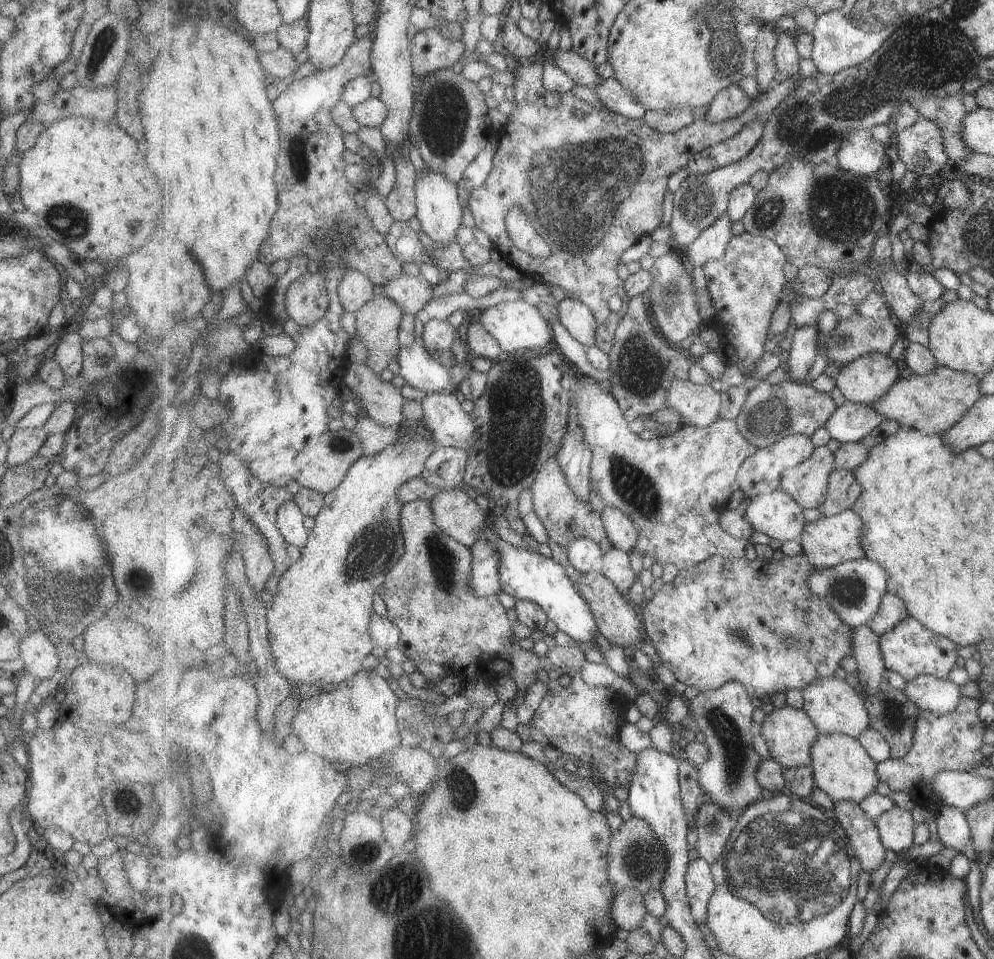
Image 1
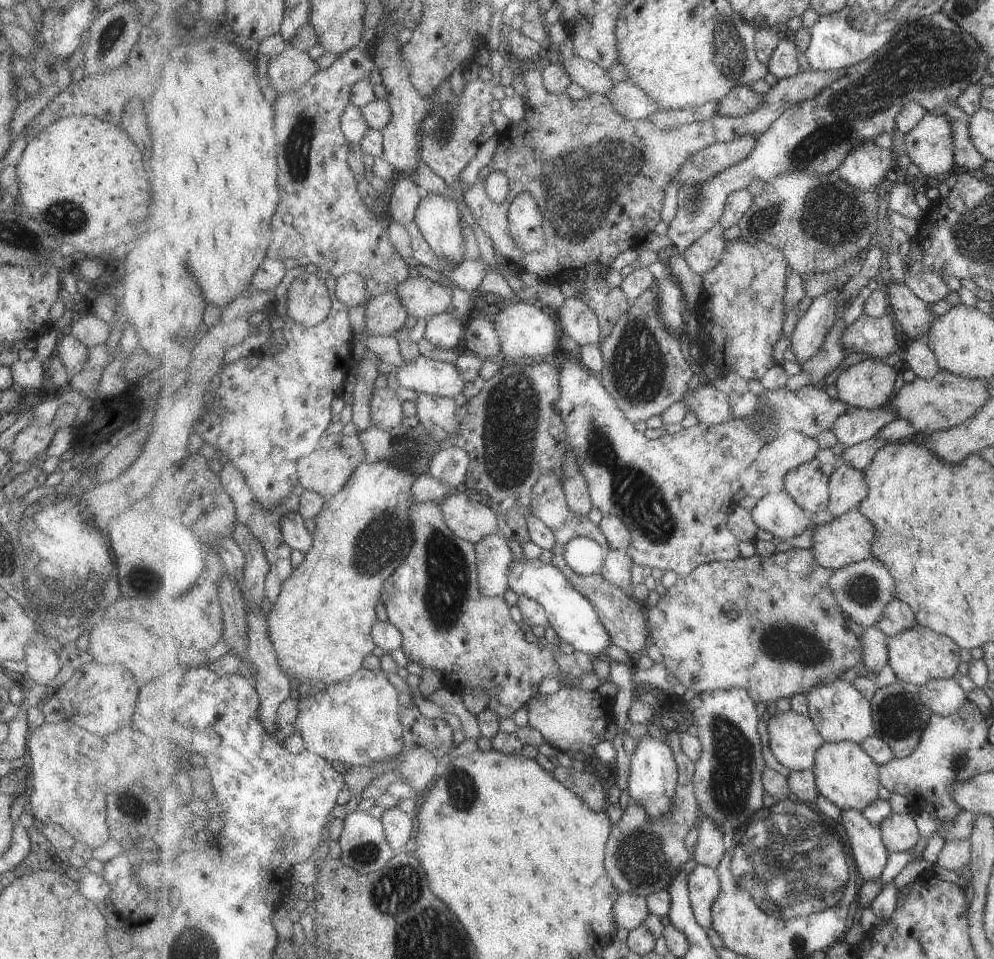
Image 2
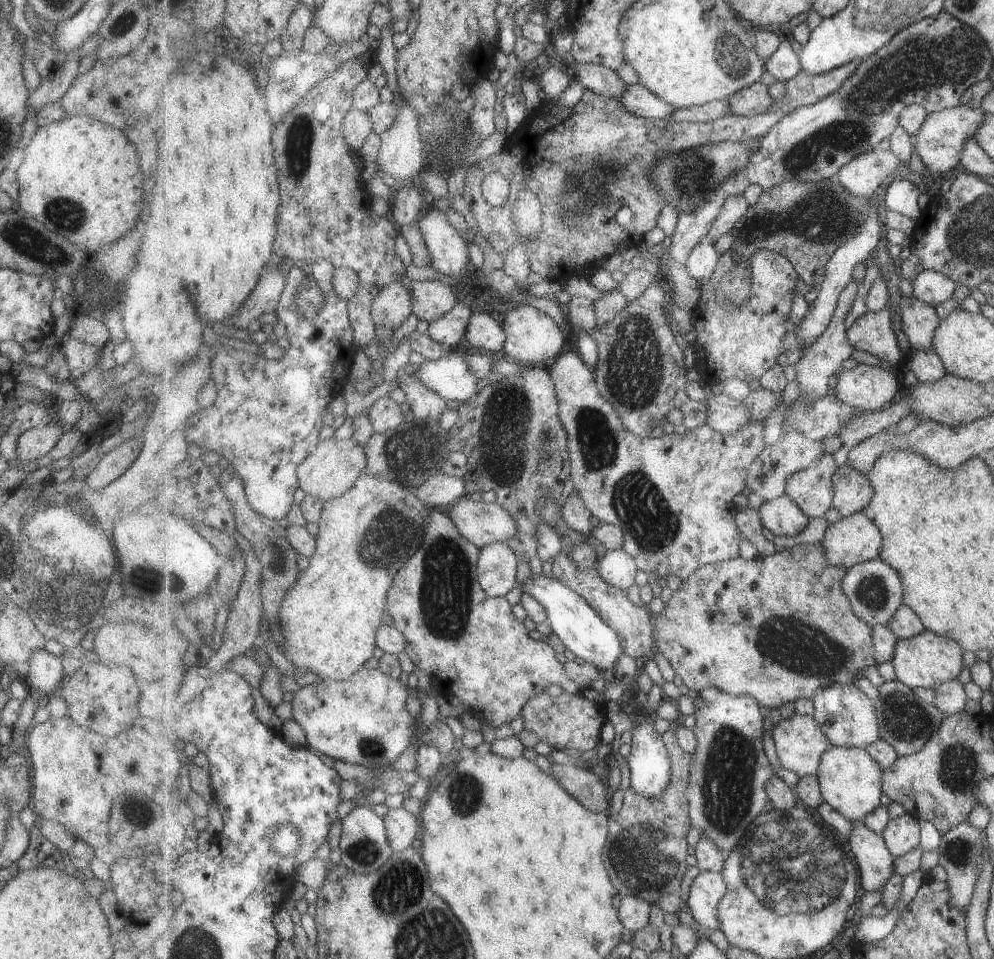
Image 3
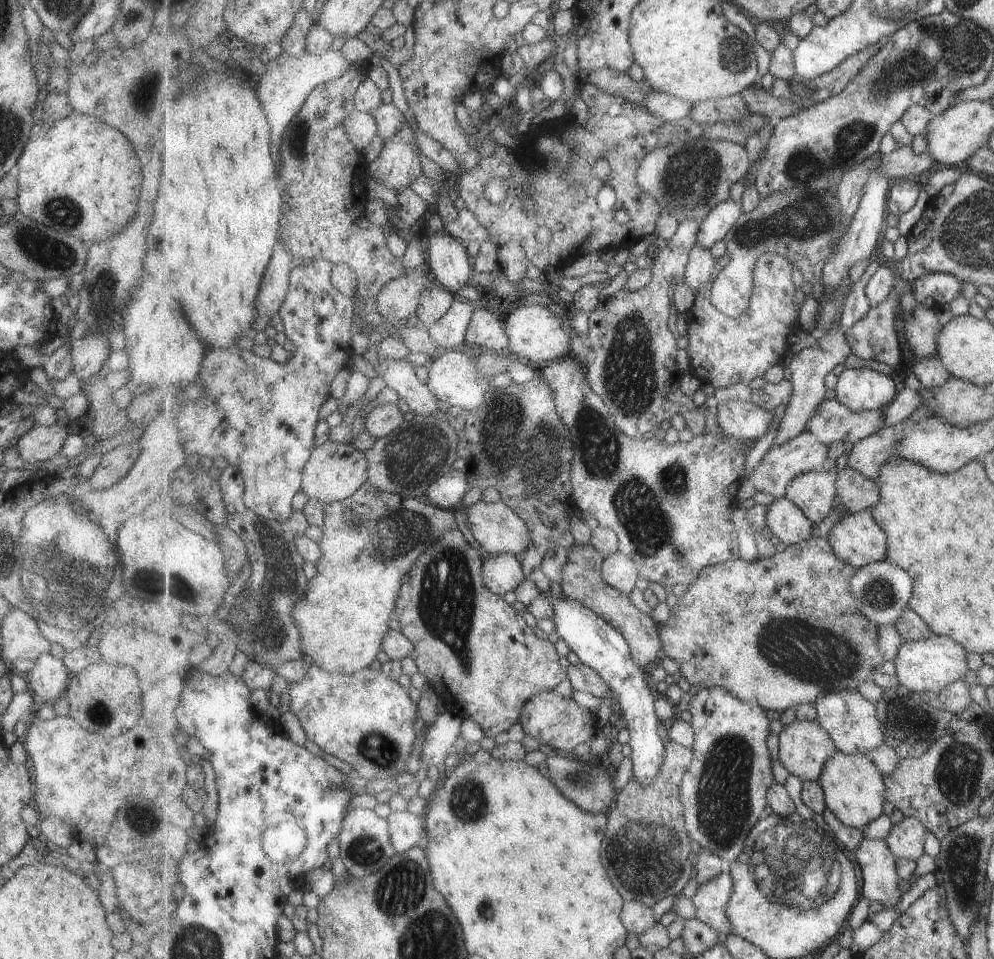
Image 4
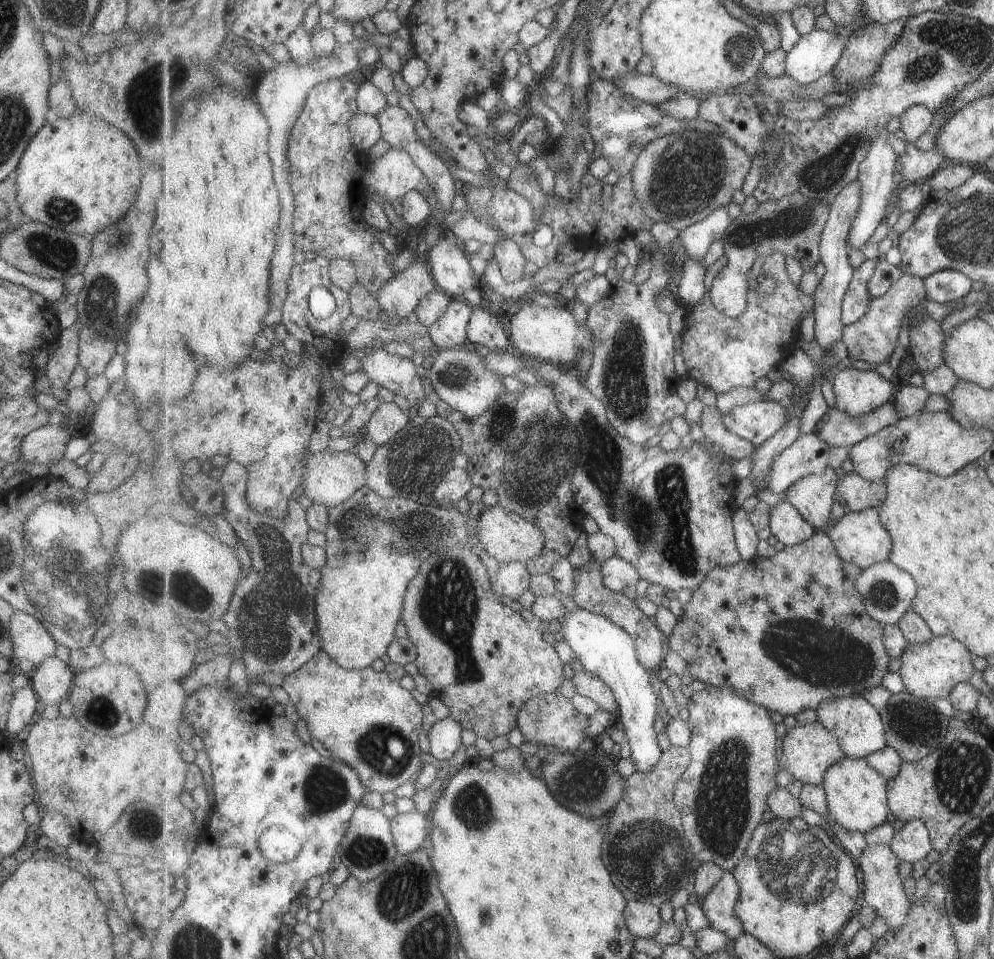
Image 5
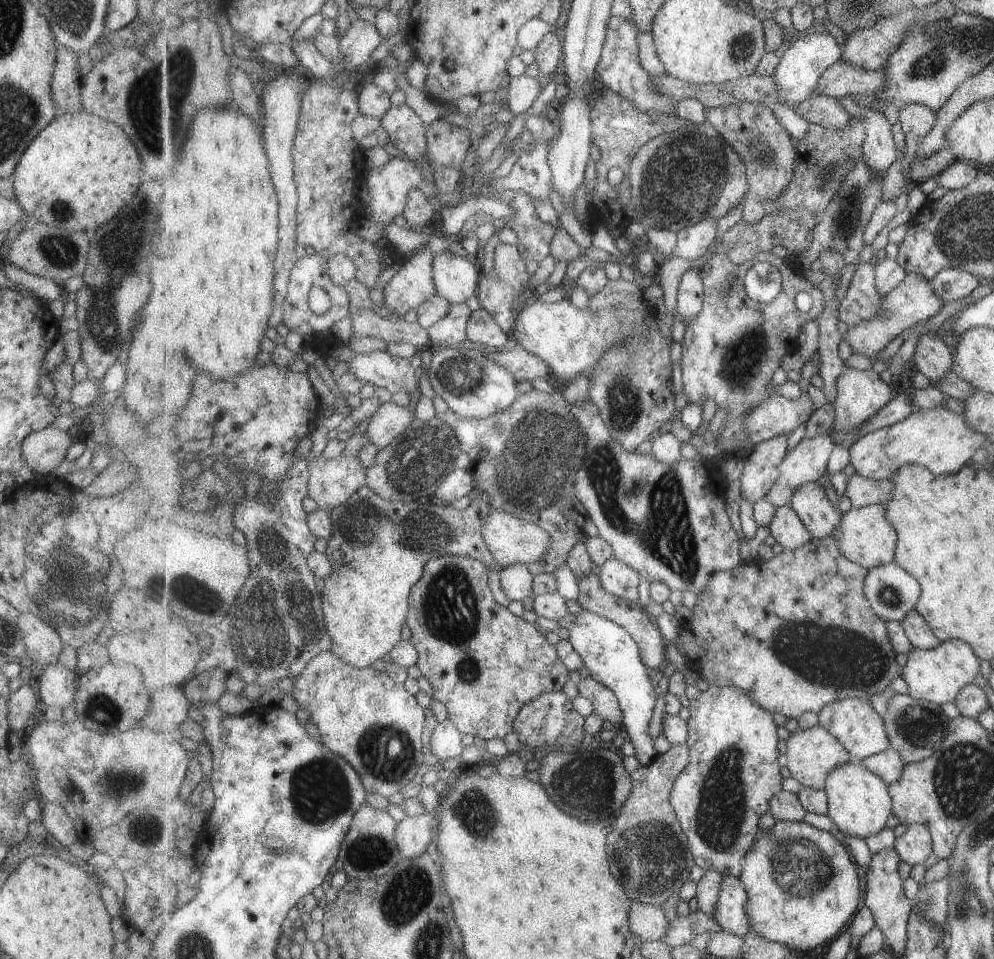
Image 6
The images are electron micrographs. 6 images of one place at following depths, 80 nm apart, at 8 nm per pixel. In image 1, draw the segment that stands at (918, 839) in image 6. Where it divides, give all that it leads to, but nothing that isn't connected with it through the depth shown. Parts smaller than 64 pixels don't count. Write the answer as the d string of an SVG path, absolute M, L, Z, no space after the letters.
M894 806L889 812L881 814L876 824L887 851L901 853L914 845L917 824L911 812Z

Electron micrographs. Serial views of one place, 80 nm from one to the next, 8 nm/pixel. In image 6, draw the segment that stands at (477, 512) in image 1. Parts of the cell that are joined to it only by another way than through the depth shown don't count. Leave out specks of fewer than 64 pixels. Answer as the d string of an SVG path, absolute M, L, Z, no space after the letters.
M494 509L486 520L482 530L488 547L492 550L496 562L503 568L525 563L526 565L541 557L549 544L550 534L535 522L519 518L510 512Z

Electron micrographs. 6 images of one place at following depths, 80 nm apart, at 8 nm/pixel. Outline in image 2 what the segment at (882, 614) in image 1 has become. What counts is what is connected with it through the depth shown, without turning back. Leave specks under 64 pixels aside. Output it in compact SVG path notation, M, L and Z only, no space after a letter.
M895 597L887 604L885 616L881 616L876 626L881 628L887 636L893 637L905 630L911 630L913 626L919 626L919 620L907 602Z

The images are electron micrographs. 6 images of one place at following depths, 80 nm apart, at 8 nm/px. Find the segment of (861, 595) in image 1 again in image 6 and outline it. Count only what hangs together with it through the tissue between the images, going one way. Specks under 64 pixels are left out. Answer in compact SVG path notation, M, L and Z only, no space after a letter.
M885 563L870 569L864 593L882 619L902 622L919 602L921 583L897 563Z

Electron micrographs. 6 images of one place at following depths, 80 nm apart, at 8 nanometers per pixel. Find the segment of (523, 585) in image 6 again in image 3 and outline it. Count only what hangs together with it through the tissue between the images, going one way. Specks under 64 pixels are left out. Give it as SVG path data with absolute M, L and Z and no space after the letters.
M492 543L481 549L478 574L480 584L489 597L504 597L513 587L518 587L517 559L507 543Z

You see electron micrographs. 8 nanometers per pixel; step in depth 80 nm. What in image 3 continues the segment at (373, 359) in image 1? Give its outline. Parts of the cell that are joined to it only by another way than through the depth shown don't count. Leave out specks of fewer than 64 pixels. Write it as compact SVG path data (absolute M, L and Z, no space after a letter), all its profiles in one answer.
M394 283L387 286L375 298L372 305L372 318L378 327L386 327L395 331L413 311L412 295L407 283Z

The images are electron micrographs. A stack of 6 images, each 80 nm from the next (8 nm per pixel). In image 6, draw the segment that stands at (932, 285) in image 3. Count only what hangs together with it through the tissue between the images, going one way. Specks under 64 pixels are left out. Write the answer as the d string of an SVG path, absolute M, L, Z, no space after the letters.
M943 269L930 283L945 302L965 298L978 286L978 278L963 269Z

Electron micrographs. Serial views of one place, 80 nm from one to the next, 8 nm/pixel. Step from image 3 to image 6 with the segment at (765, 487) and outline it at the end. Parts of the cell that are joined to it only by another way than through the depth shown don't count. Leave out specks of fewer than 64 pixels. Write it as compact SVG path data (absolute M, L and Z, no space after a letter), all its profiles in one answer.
M829 434L803 438L783 459L776 483L794 490L823 478L828 474L828 464L836 445Z

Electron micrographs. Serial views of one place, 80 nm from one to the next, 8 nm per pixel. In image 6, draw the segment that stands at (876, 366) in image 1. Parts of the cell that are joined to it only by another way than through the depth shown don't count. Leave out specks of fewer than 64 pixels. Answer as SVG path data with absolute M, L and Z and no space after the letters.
M848 367L847 372L841 374L837 381L838 395L836 396L835 420L831 430L833 440L838 444L850 447L861 438L860 428L864 422L871 420L886 404L891 402L895 393L890 383L883 382L876 371L859 370Z

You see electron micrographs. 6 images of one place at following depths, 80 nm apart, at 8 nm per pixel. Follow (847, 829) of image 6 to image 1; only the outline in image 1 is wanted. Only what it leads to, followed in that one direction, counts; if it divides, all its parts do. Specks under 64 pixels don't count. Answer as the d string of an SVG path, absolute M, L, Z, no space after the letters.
M823 734L813 746L813 762L815 783L819 789L829 794L836 802L851 800L861 804L877 790L880 782L878 764L873 761L869 752L858 739L845 734Z

